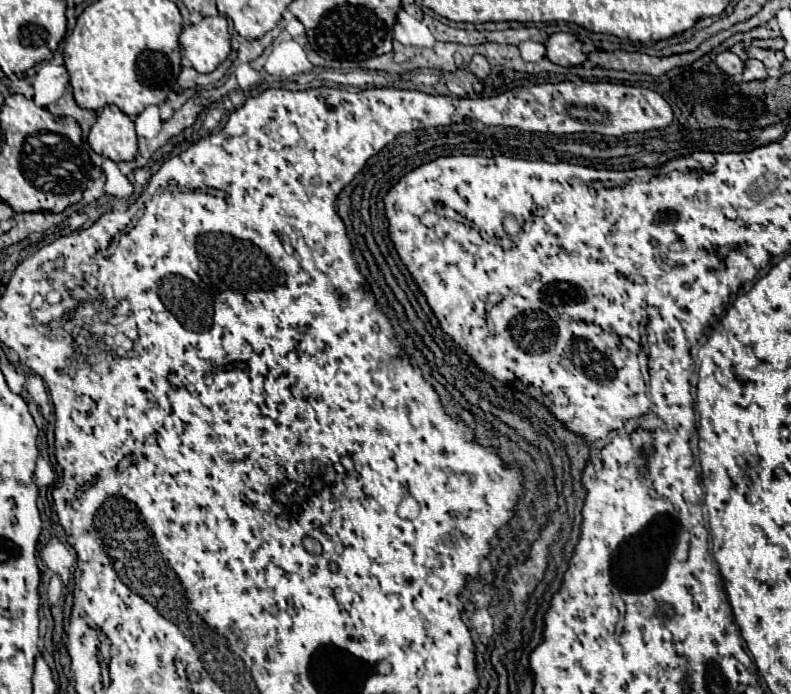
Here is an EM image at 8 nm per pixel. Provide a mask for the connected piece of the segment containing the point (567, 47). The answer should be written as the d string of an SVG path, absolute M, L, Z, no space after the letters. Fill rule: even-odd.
M557 32L551 34L545 42L547 46L547 58L561 66L579 66L587 60L587 54L583 52L583 42L569 32Z

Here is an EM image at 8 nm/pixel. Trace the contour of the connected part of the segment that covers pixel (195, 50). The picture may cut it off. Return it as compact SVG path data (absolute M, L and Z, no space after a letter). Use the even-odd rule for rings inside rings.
M207 16L197 24L185 26L181 36L181 54L197 72L213 72L231 52L229 30L225 16Z

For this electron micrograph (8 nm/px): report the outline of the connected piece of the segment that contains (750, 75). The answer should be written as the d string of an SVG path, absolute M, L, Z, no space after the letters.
M745 60L745 68L743 68L743 80L763 80L767 78L765 74L765 66L759 60Z

